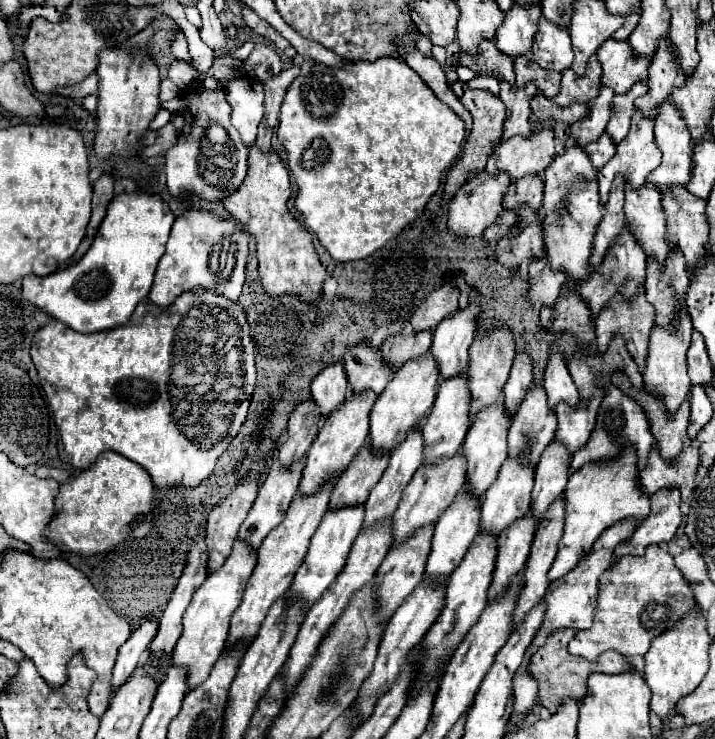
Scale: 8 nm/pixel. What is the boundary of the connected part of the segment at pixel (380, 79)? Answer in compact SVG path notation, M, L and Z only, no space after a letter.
M381 57L375 63L369 63L369 61L347 63L343 69L325 67L319 63L311 65L311 69L303 77L295 79L293 87L289 87L289 91L283 99L277 137L287 153L289 171L295 177L295 183L299 187L299 193L295 197L295 209L303 215L303 225L317 235L319 243L331 253L333 259L347 263L347 261L365 259L365 257L373 255L373 251L379 251L385 243L389 243L393 237L397 237L407 225L411 225L423 213L427 201L441 185L443 171L447 171L455 163L455 159L461 151L461 145L465 139L465 125L445 103L441 103L435 97L435 93L423 83L423 79L409 65L405 65L399 57Z

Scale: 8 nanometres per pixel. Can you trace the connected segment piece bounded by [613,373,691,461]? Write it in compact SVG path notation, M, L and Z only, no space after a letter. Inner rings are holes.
M615 373L613 375L613 383L633 401L637 401L641 405L641 409L647 415L649 427L651 427L651 435L655 437L657 449L661 453L661 457L665 461L675 461L683 449L687 449L691 445L691 439L687 435L687 423L689 423L689 401L685 401L679 411L675 413L675 417L665 419L665 411L661 411L661 407L657 407L657 403L653 403L653 399L649 399L647 391L637 391L631 381L621 375Z

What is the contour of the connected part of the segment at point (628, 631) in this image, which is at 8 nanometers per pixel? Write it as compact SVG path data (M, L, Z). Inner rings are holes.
M659 545L645 549L645 555L625 555L619 559L617 567L607 569L599 579L599 597L597 611L593 617L593 627L579 631L571 643L569 653L581 655L589 661L595 661L603 651L613 649L625 657L645 655L651 647L651 641L667 631L677 619L697 605L693 589L683 573L675 567L673 555L661 551ZM653 605L665 605L669 613L659 623L651 621Z

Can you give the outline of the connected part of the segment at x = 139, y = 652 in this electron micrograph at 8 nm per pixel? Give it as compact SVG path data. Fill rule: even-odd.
M145 621L139 625L139 629L135 629L131 633L131 637L127 639L127 643L121 645L119 653L117 653L117 661L113 667L113 693L133 675L133 671L139 667L139 663L143 661L143 655L147 655L149 643L153 641L153 635L157 631L157 623L155 621Z

